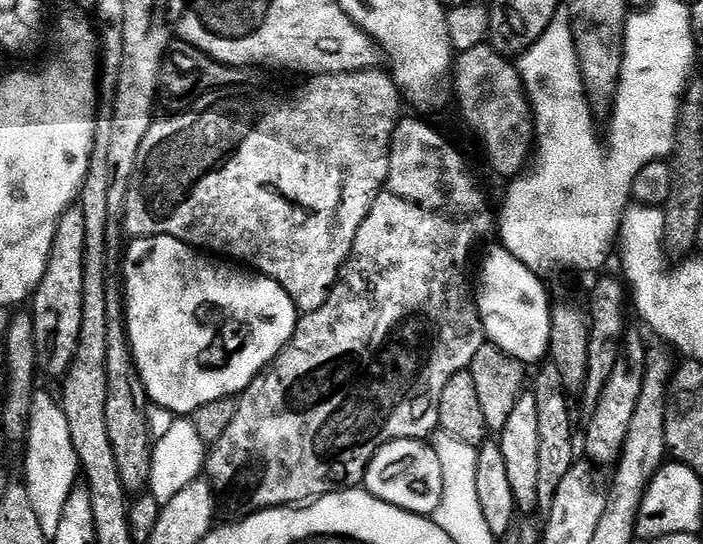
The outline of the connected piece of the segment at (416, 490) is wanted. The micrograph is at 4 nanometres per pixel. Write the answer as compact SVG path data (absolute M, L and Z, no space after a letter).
M392 440L386 446L382 446L372 458L372 466L368 469L366 477L367 491L386 500L407 508L412 512L421 514L431 513L431 508L439 509L449 490L447 472L448 465L443 451L440 452L434 445L424 440Z

